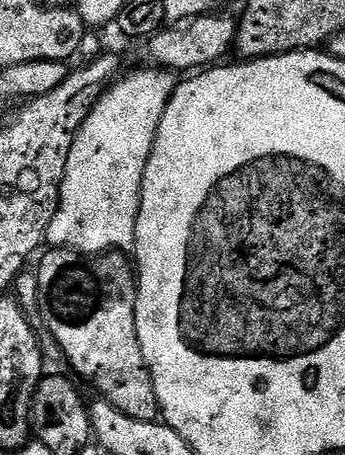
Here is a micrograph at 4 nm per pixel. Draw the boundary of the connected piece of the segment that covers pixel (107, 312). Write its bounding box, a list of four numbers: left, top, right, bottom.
[36,249,160,422]

